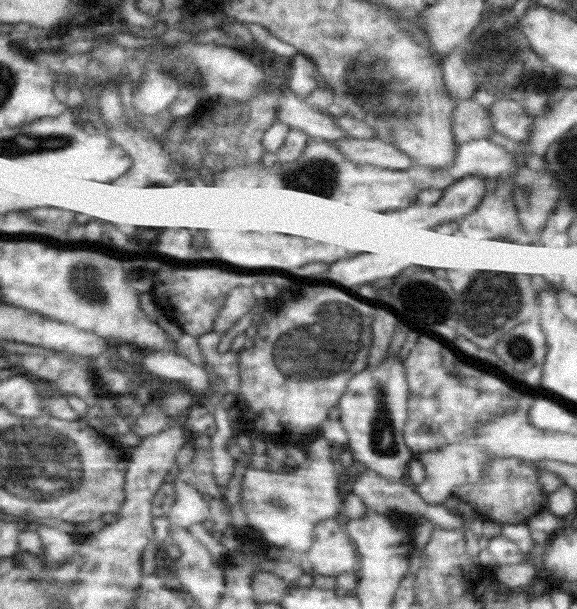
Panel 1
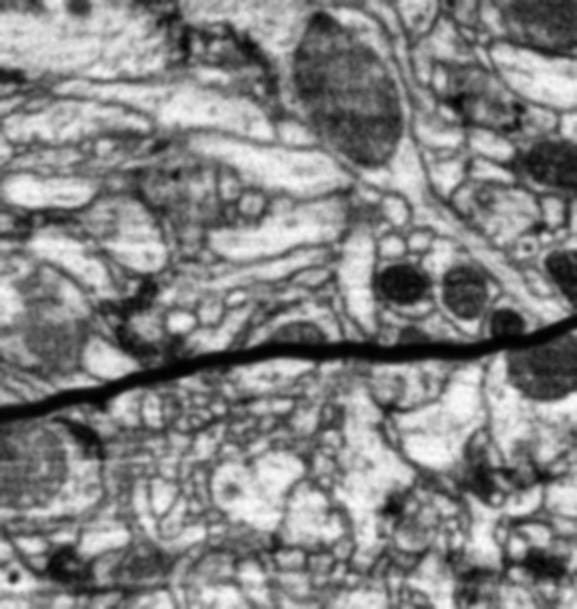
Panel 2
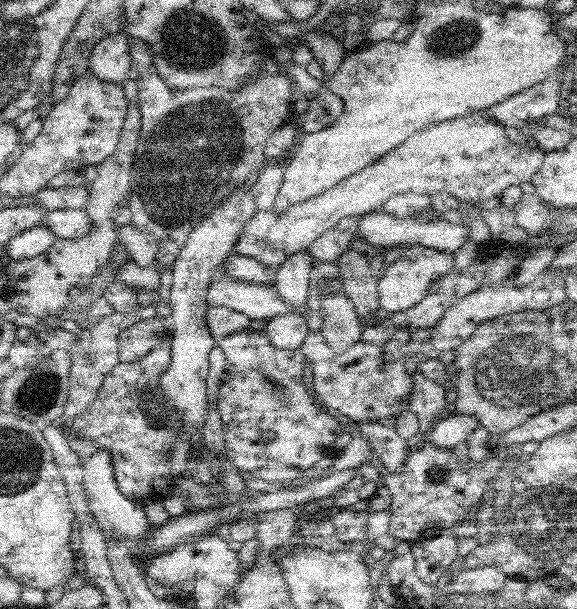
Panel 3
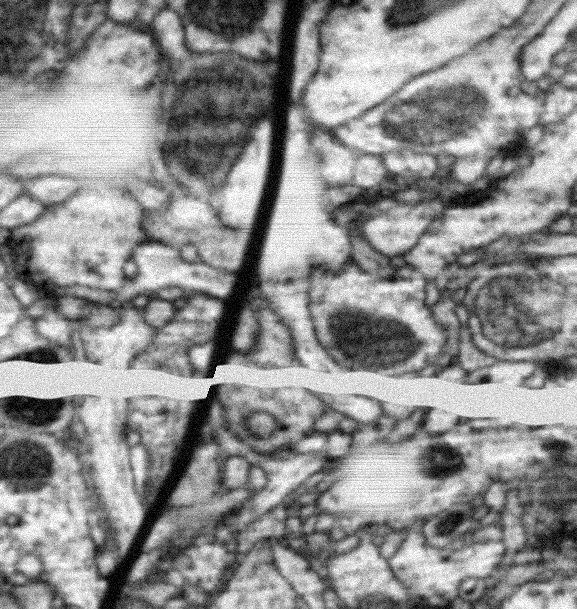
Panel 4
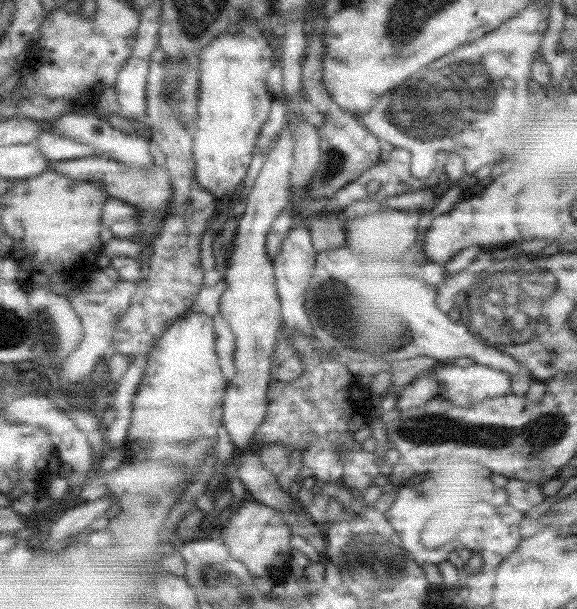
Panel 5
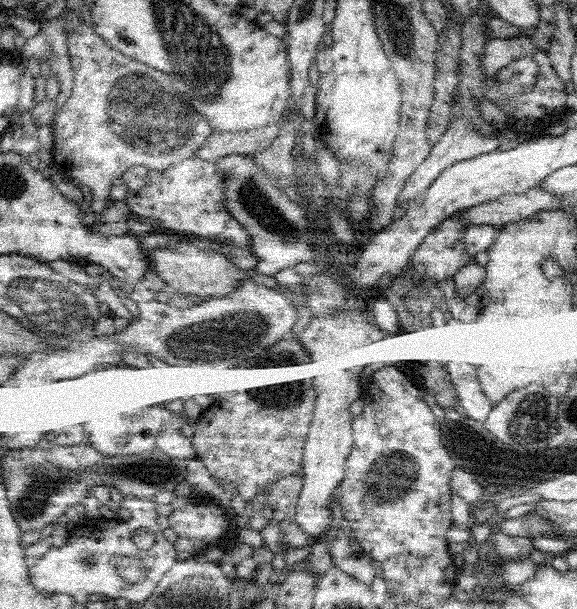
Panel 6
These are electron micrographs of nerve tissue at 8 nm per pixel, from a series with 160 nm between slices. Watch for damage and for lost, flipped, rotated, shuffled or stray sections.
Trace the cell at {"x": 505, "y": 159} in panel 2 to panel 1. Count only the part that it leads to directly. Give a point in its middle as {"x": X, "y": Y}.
{"x": 509, "y": 117}

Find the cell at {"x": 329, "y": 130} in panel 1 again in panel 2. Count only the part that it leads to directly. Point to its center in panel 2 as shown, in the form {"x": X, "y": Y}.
{"x": 175, "y": 108}

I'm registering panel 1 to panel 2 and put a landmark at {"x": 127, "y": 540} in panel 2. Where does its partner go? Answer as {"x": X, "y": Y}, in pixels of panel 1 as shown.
{"x": 147, "y": 539}

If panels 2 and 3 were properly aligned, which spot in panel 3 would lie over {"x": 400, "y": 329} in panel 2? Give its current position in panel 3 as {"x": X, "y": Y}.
{"x": 156, "y": 381}

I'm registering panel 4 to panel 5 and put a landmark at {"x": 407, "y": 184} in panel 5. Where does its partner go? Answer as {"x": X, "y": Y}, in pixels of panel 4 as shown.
{"x": 403, "y": 189}

